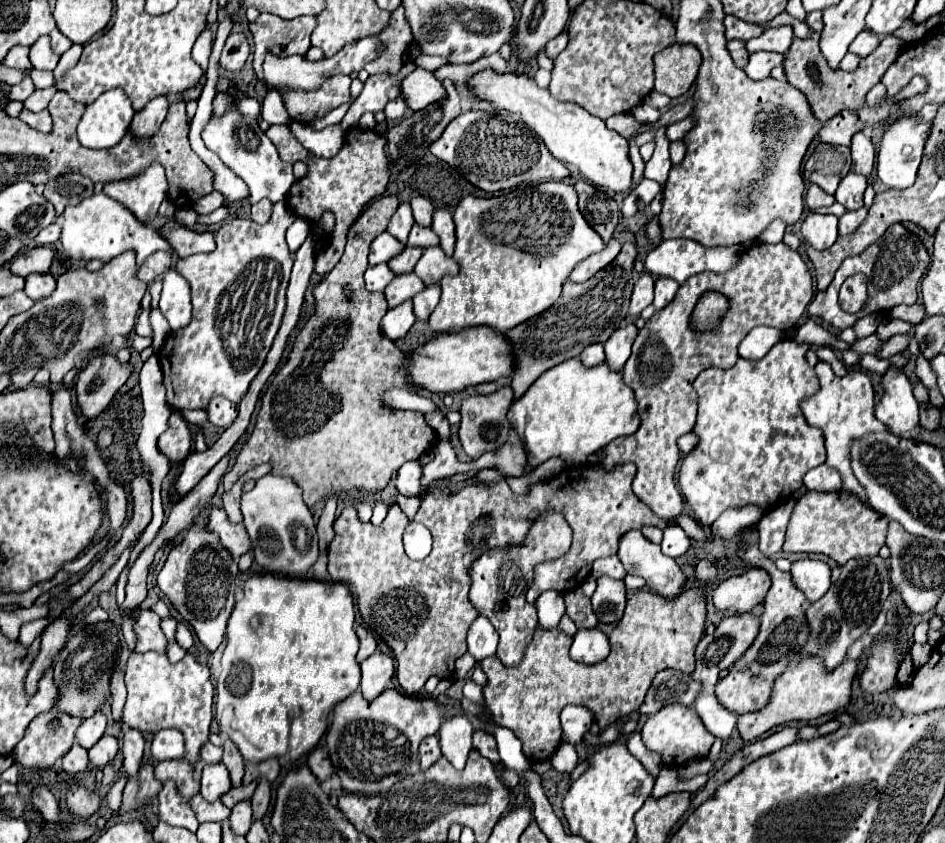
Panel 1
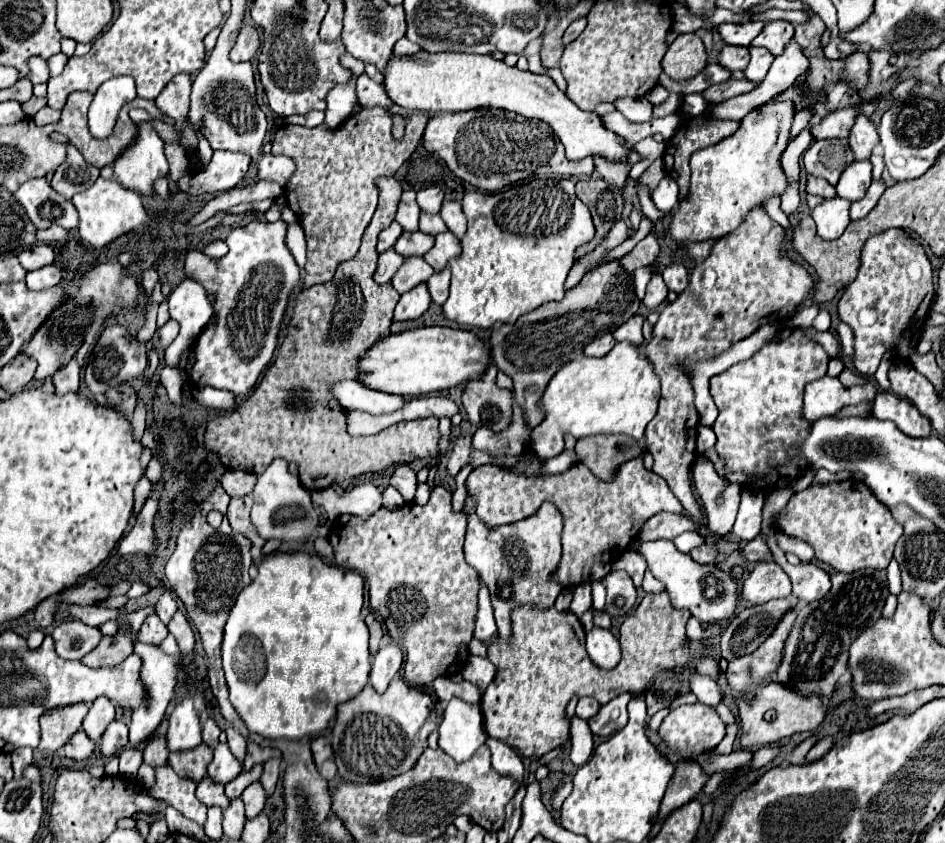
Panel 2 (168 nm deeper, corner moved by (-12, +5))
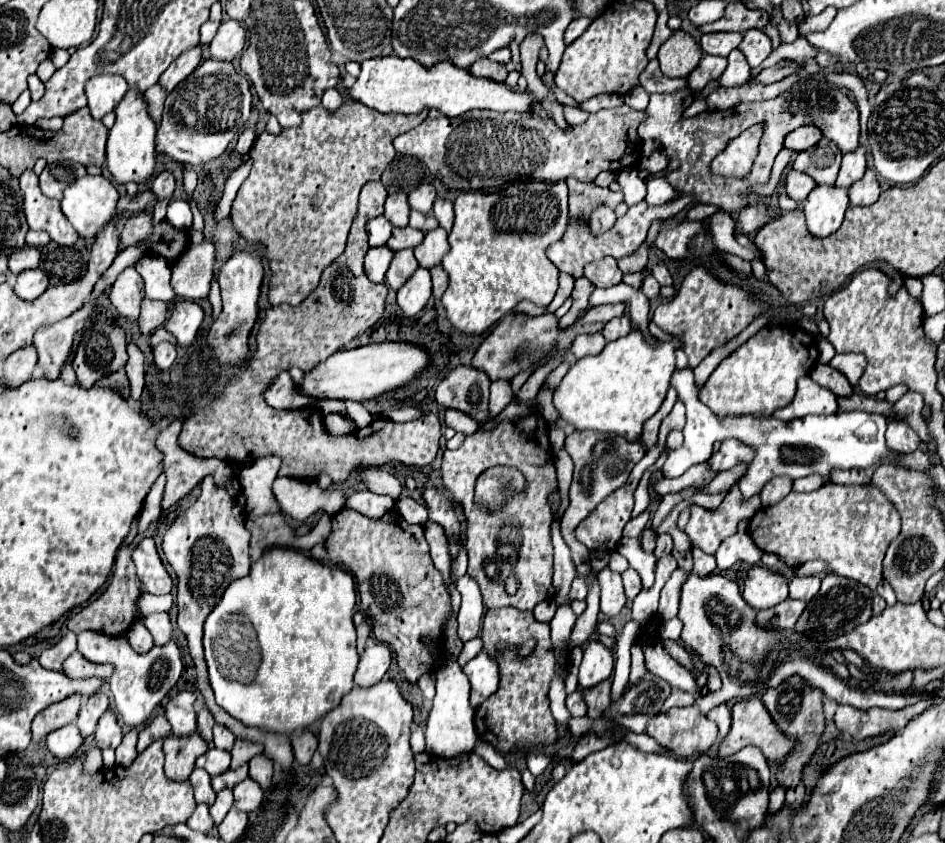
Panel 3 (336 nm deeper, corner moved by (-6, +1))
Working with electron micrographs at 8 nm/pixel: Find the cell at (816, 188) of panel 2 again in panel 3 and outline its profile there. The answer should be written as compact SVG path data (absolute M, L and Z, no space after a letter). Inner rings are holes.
M790 171L786 177L786 193L796 199L796 201L806 201L806 197L810 195L810 191L816 187L814 179L810 179L808 175L802 175L798 171Z

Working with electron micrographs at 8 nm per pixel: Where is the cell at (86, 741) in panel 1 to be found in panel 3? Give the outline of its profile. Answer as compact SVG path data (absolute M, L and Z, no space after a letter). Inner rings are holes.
M98 691L98 695L90 697L90 699L82 705L80 715L78 715L78 721L76 721L82 737L90 737L90 735L96 731L98 719L106 713L106 709L108 709L108 697L106 697L106 693L102 693L102 691Z

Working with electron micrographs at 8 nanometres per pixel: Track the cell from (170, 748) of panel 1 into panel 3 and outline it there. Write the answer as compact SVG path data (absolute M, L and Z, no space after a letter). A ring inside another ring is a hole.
M182 691L172 697L166 705L166 719L172 725L172 735L188 737L196 731L196 711L194 711L196 695L192 691Z

